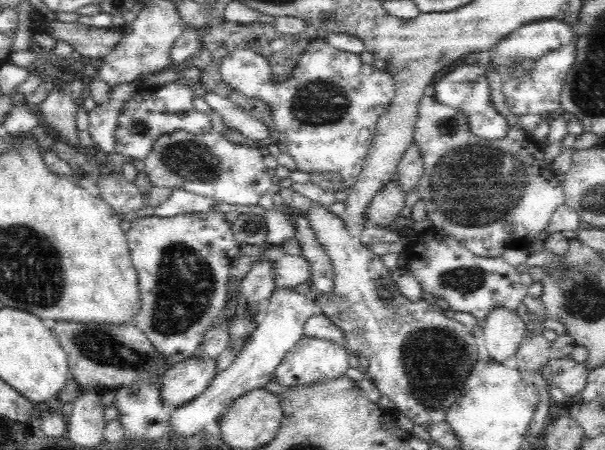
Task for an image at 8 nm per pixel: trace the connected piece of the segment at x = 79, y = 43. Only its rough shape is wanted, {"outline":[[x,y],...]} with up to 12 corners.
{"outline":[[53,20],[44,31],[75,52],[104,58],[122,32]]}

